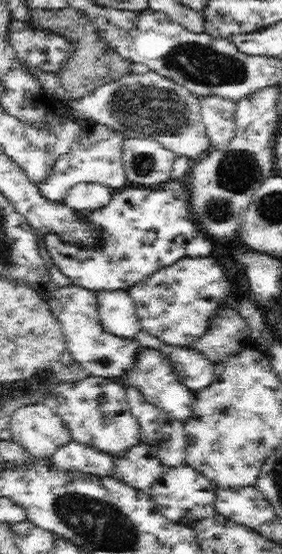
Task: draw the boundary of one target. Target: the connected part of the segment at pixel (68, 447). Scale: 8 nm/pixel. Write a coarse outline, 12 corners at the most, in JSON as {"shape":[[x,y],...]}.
{"shape":[[70,441],[50,465],[108,477],[114,460],[94,447]]}

